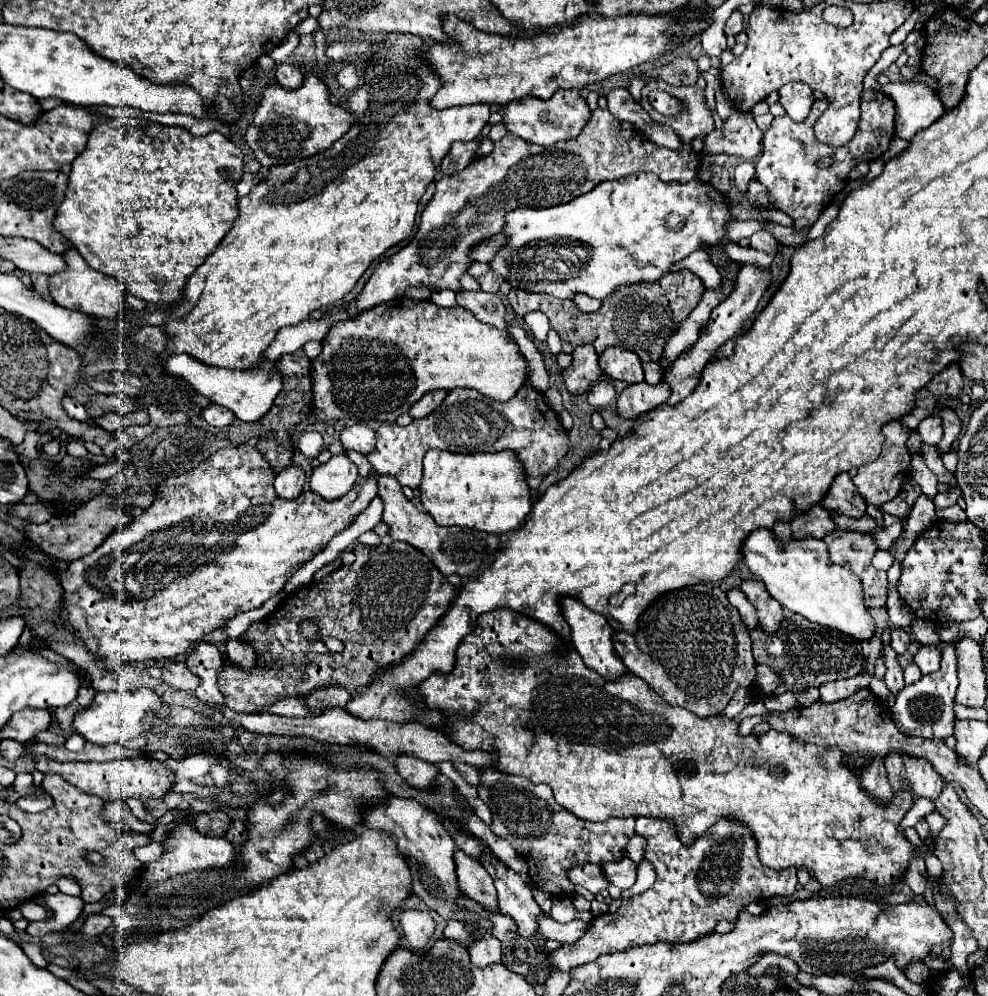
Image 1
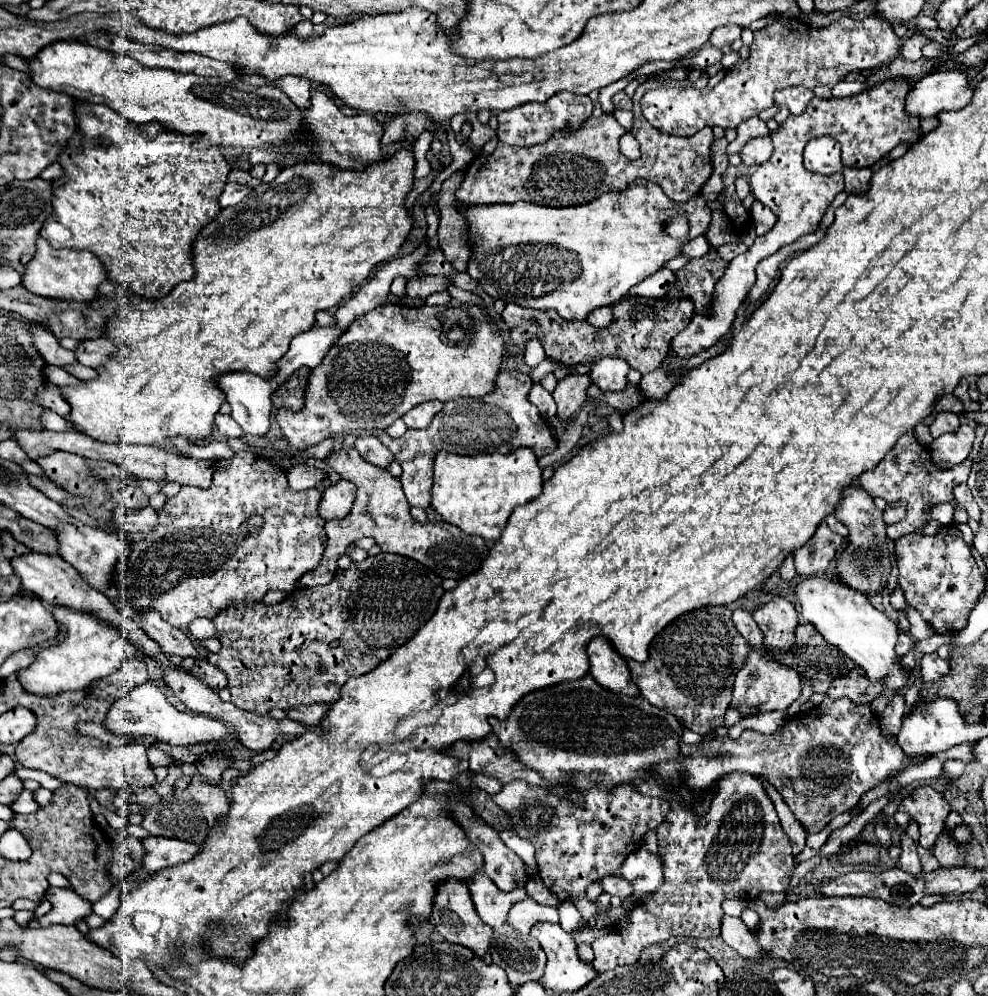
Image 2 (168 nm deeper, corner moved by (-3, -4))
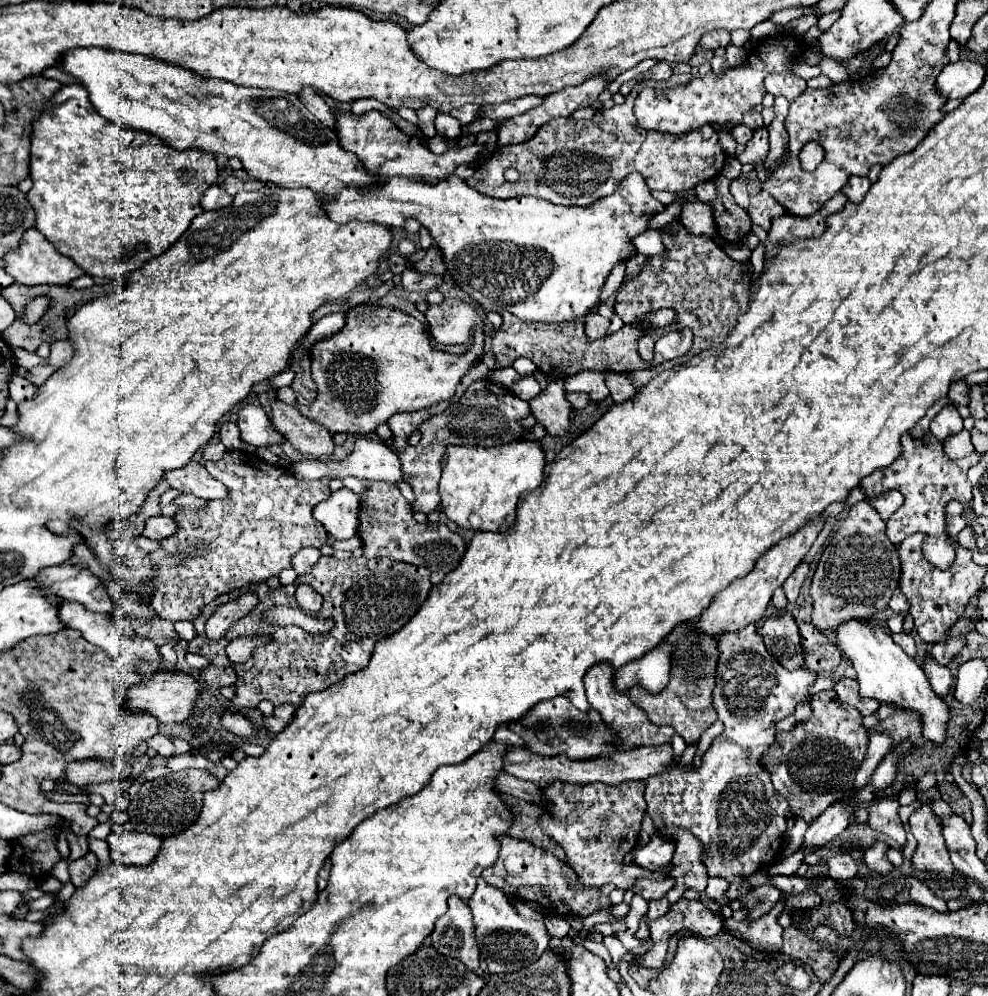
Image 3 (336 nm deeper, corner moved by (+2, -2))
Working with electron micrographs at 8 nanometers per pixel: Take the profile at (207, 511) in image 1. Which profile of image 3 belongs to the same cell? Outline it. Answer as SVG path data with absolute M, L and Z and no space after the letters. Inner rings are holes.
M226 451L220 461L208 461L208 471L214 479L228 487L228 497L222 501L208 501L204 507L180 507L172 517L178 531L158 541L158 549L150 553L152 565L156 565L156 579L152 579L152 607L160 619L168 621L194 621L202 607L232 589L240 589L252 583L264 583L270 577L278 577L280 571L292 569L292 555L304 547L322 547L328 539L324 527L312 517L312 509L322 499L330 497L326 481L298 481L292 473L280 465L270 465L254 453Z

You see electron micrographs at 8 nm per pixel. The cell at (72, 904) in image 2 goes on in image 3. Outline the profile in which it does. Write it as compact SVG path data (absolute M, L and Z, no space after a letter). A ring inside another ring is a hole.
M86 853L82 859L76 859L70 865L70 881L74 887L84 887L84 883L88 883L88 879L96 873L96 855L94 853Z

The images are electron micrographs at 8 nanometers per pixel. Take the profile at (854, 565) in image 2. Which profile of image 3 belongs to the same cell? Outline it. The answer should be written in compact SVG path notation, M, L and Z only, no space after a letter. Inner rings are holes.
M864 499L856 503L838 527L836 535L824 547L818 561L810 595L814 599L812 623L820 631L832 631L846 619L872 619L888 607L892 591L898 587L900 561L896 547L886 537L886 523L876 509Z

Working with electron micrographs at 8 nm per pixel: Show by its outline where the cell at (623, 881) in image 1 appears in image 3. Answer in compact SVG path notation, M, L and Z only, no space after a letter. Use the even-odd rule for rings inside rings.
M654 835L650 843L636 847L634 863L648 871L662 871L670 865L672 855L674 855L674 843L670 839L662 839L660 835Z

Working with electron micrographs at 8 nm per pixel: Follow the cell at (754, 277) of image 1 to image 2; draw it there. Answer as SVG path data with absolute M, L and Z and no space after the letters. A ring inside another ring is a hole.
M843 191L843 193L839 193L839 195L835 197L835 201L829 205L829 209L827 209L825 217L821 219L821 225L817 227L817 231L815 231L815 233L805 235L805 237L801 237L801 239L797 239L797 241L793 241L793 243L789 243L789 245L781 247L781 251L773 253L771 257L765 257L765 259L757 265L757 281L755 281L755 285L753 285L753 289L751 289L749 297L747 297L747 299L749 299L749 305L751 305L751 303L757 303L757 301L761 299L761 295L767 291L769 283L775 279L775 275L777 275L777 271L779 271L779 265L781 265L787 257L791 257L791 255L795 255L795 253L803 251L801 247L805 247L805 249L813 247L819 239L823 239L823 237L825 237L825 233L827 233L829 225L833 223L833 217L835 217L833 213L835 213L835 209L837 209L839 205L843 205L843 203L845 203L845 199L847 199L847 193L845 193L845 191Z

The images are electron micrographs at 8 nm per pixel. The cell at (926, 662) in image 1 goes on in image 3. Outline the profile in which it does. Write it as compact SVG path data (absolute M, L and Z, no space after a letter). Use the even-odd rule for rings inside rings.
M926 651L926 657L924 657L924 663L922 663L922 669L932 685L932 689L936 691L936 695L944 697L948 691L950 691L950 685L954 681L950 669L946 665L940 665L936 663L936 659L932 659L930 651Z

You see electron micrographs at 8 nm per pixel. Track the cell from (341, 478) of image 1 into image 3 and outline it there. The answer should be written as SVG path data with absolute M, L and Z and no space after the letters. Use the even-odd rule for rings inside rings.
M342 487L314 507L314 517L334 539L350 539L358 529L358 507L358 495Z

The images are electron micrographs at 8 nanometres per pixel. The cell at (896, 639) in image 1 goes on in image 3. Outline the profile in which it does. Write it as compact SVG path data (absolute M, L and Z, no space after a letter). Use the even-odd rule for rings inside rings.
M898 633L898 635L894 635L894 641L896 643L900 643L900 647L904 649L904 653L906 655L910 655L910 657L914 657L914 653L916 653L916 647L914 647L914 639L912 639L912 635L908 635L908 633Z

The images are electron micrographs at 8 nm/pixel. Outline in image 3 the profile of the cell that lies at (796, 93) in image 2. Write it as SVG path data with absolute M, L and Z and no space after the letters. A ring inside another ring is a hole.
M784 73L784 75L768 75L766 77L766 91L772 93L774 97L782 95L786 97L788 101L794 101L796 97L800 97L806 89L806 81L796 77L794 73Z

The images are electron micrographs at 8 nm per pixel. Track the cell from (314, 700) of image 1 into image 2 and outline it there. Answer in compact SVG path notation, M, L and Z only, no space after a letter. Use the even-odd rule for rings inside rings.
M327 705L321 707L293 707L287 711L287 717L301 725L319 725L321 717L327 713Z

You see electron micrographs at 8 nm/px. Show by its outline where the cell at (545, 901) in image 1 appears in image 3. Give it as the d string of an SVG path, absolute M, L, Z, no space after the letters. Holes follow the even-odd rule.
M480 879L474 895L468 899L468 907L472 909L474 915L480 955L486 961L490 973L520 971L520 967L528 967L528 963L536 963L536 959L540 959L540 955L546 951L550 935L544 923L526 921L518 917L504 891L484 883L484 879Z

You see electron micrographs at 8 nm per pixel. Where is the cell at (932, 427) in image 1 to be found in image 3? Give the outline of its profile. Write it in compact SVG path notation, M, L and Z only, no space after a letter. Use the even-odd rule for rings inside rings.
M946 405L930 423L930 431L938 441L944 441L948 435L954 435L962 429L962 417L954 405Z

